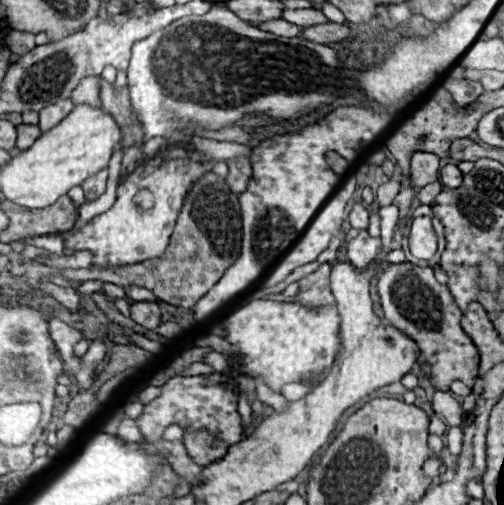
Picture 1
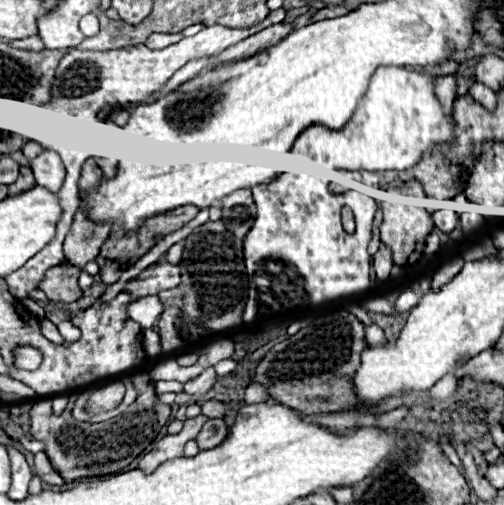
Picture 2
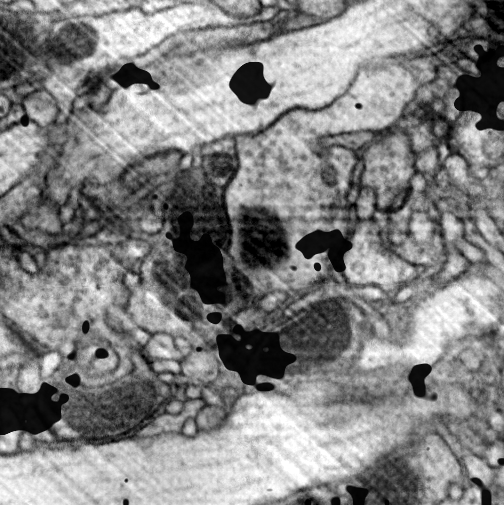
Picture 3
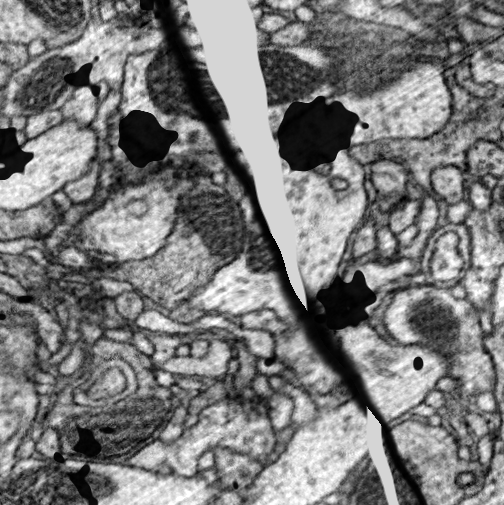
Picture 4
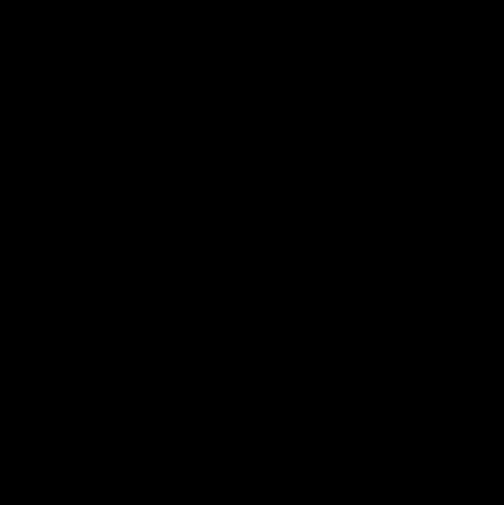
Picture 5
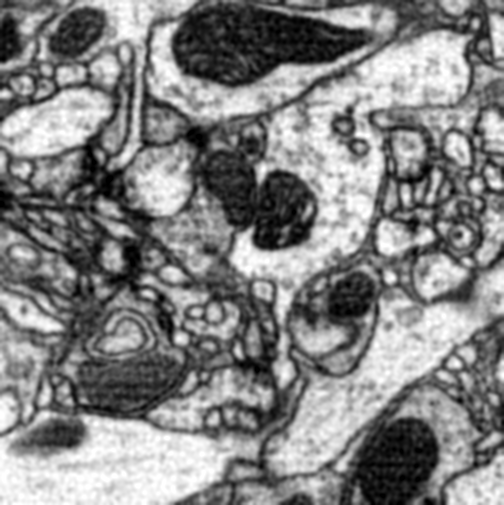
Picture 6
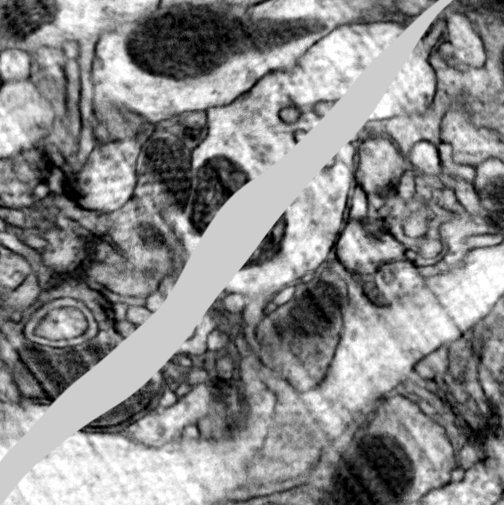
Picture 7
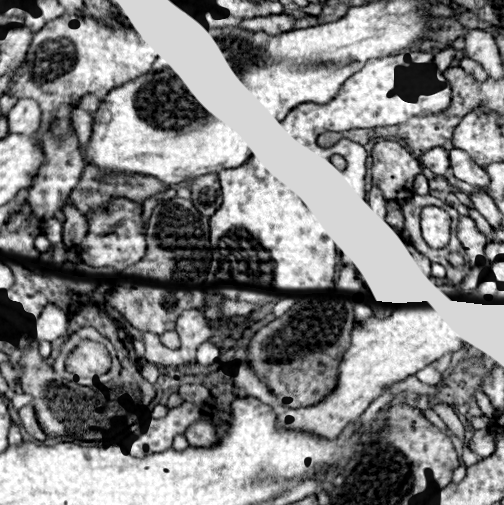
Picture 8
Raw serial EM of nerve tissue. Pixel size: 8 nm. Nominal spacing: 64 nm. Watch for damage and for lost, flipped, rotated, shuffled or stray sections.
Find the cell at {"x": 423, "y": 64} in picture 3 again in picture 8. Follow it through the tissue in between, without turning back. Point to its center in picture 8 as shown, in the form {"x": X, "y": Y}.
{"x": 442, "y": 59}

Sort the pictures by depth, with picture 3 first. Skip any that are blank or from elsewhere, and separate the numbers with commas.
3, 2, 8, 7, 6, 4, 1

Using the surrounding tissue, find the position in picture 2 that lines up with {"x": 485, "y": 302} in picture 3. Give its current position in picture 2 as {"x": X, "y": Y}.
{"x": 482, "y": 311}

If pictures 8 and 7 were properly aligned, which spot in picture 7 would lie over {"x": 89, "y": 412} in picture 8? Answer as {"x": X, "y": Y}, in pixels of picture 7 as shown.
{"x": 64, "y": 374}

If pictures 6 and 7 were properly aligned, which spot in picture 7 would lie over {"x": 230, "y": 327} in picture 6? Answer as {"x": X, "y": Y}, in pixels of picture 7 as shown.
{"x": 201, "y": 342}

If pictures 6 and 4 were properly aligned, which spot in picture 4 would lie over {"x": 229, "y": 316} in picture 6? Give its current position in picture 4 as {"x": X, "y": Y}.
{"x": 216, "y": 353}

